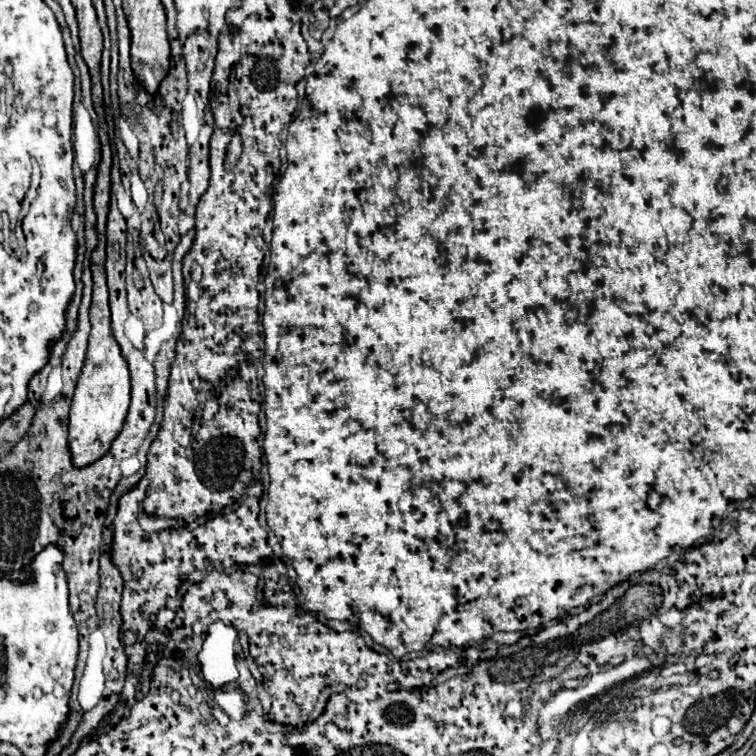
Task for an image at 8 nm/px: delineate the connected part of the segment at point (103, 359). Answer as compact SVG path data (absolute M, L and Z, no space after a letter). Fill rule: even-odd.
M97 184L95 186L95 214L97 214L97 234L99 246L93 252L91 268L93 268L93 304L91 304L91 336L89 336L89 350L85 358L83 372L79 376L71 414L69 414L69 450L75 468L85 468L99 458L103 458L109 450L113 440L119 436L131 402L131 380L129 368L125 358L121 356L119 344L111 332L111 316L109 316L109 302L107 302L107 282L105 282L105 232L107 232L107 216L109 216L109 192L111 184Z

